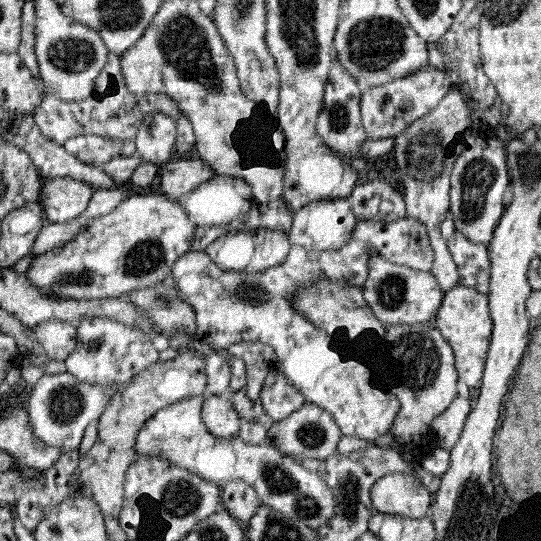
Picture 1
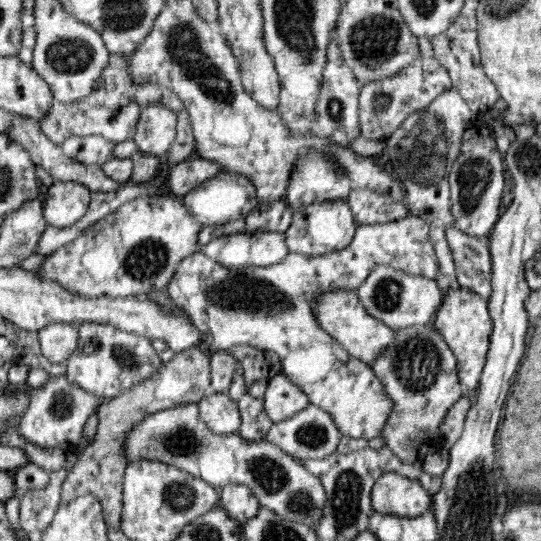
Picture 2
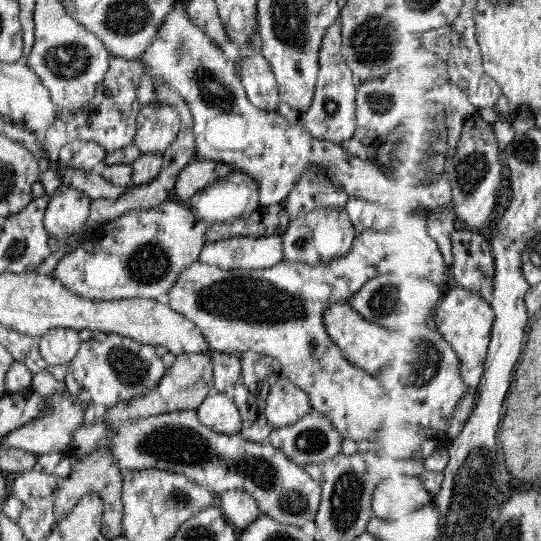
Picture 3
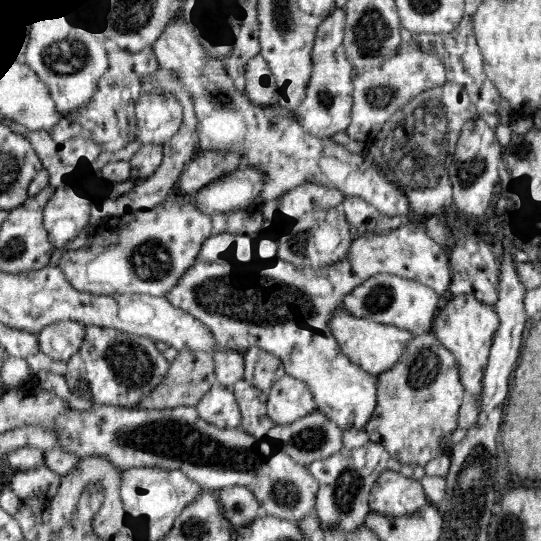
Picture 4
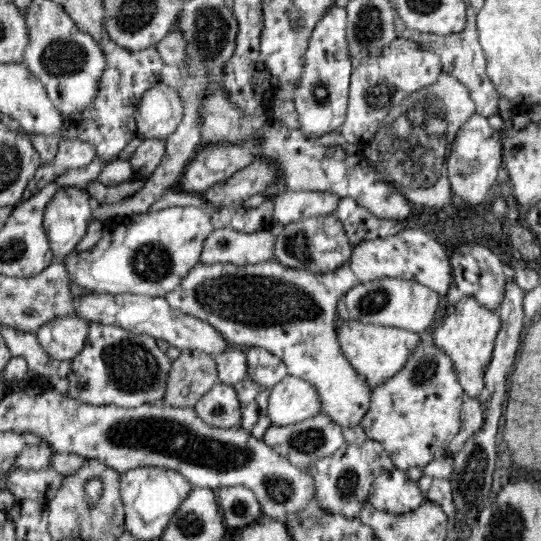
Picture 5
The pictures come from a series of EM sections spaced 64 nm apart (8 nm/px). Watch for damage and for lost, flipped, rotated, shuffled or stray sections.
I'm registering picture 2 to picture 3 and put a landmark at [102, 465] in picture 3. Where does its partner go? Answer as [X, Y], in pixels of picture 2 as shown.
[102, 461]

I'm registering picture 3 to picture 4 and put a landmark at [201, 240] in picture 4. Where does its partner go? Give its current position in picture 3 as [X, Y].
[201, 244]

